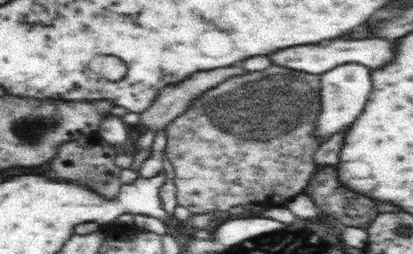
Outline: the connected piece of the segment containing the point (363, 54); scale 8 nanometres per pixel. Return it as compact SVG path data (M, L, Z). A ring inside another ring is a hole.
M365 38L365 40L327 40L323 44L303 44L303 46L291 46L271 52L267 59L273 66L281 66L290 70L301 71L301 73L321 74L327 70L333 70L339 64L356 63L369 68L379 68L383 62L391 58L391 42L389 40L377 40Z

